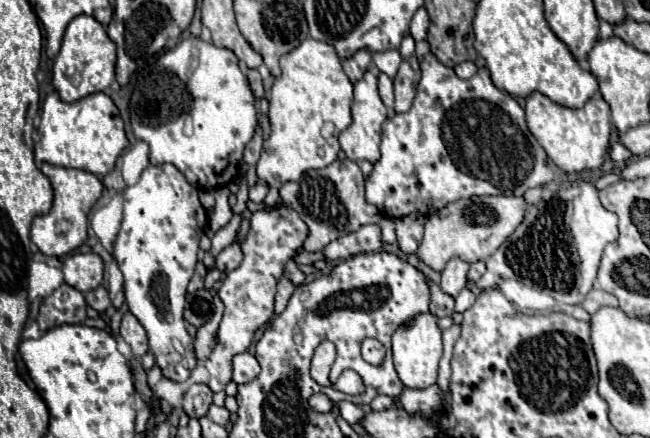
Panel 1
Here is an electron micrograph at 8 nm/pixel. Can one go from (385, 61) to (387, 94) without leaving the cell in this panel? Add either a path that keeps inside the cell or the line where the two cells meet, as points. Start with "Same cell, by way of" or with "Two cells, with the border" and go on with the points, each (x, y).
Two cells, with the border (376, 72), (383, 72), (384, 74), (386, 74), (386, 76), (389, 76), (391, 79), (393, 79)

